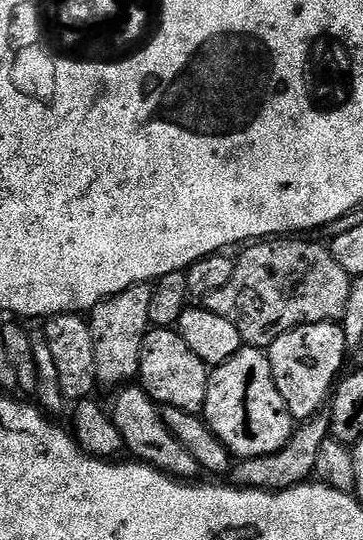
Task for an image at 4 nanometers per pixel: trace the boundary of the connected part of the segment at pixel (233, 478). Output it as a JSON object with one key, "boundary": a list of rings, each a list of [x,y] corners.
{"boundary":[[[320,412],[315,417],[306,419],[300,426],[303,426],[300,430],[299,427],[292,429],[291,438],[276,454],[269,454],[266,458],[245,458],[236,461],[229,475],[230,485],[244,490],[276,492],[304,485],[317,468],[317,452],[331,433],[331,420],[326,413]]]}

